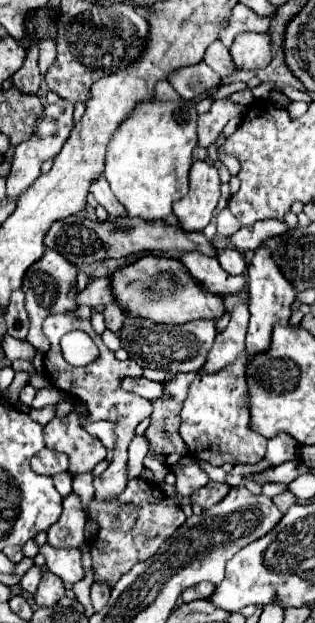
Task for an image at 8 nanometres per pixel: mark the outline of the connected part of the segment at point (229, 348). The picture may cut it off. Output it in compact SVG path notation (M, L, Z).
M248 305L234 307L232 319L230 319L228 327L222 333L218 333L218 337L214 339L212 351L208 353L208 361L198 371L200 375L218 373L232 361L236 361L238 355L244 353L244 337L246 337L246 329L248 329L248 317L250 317Z

